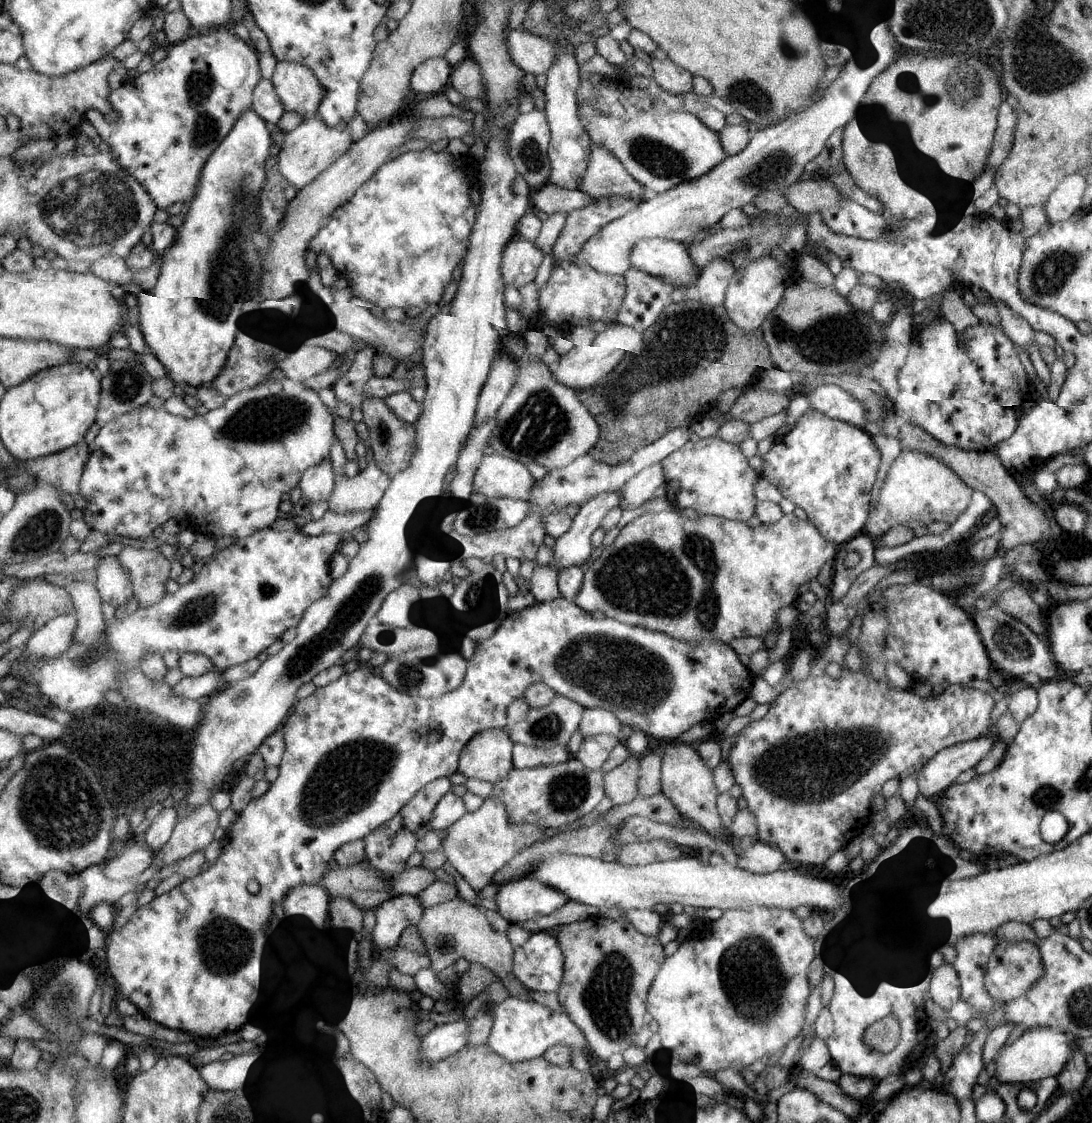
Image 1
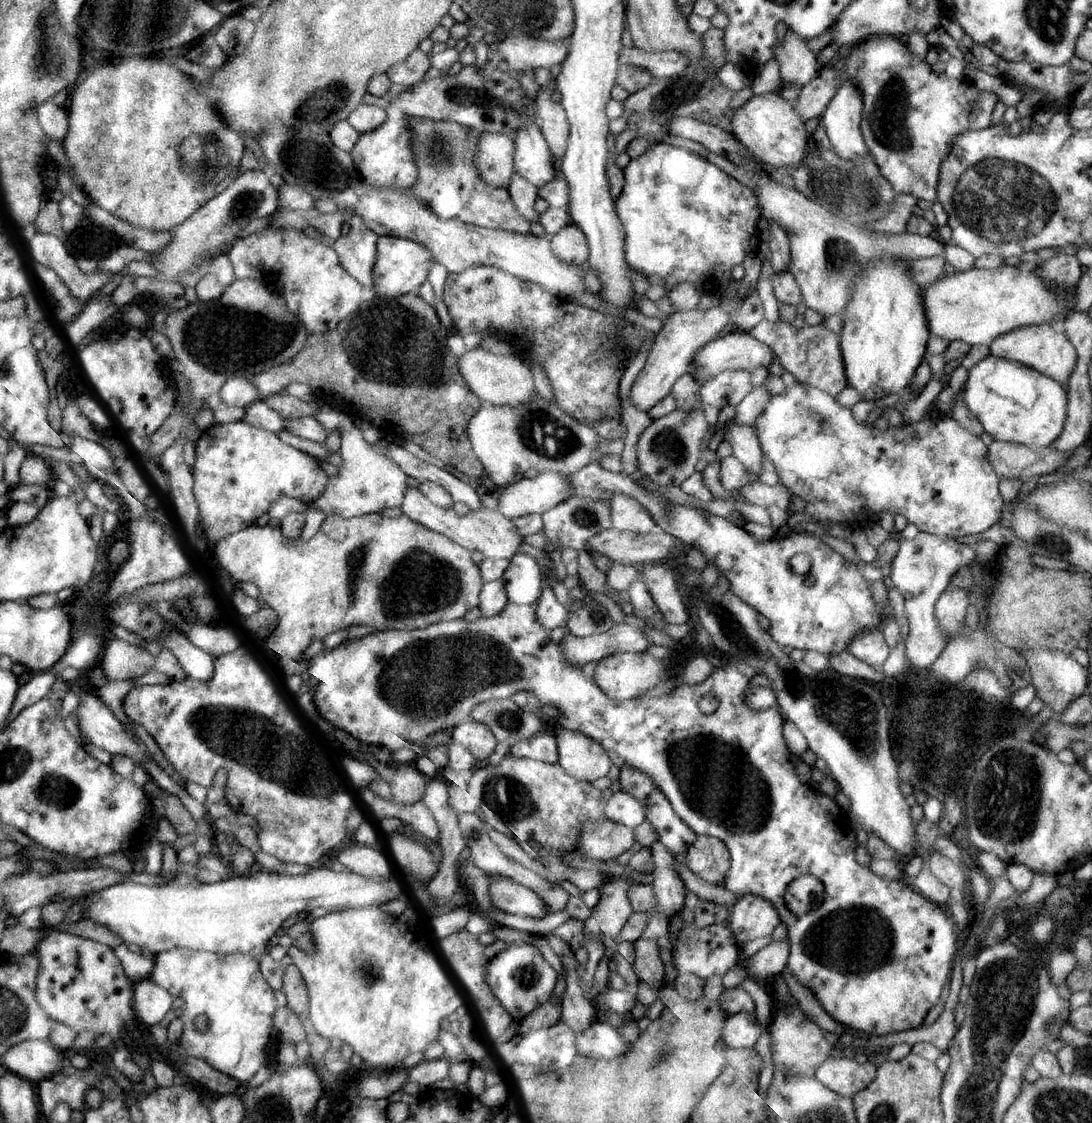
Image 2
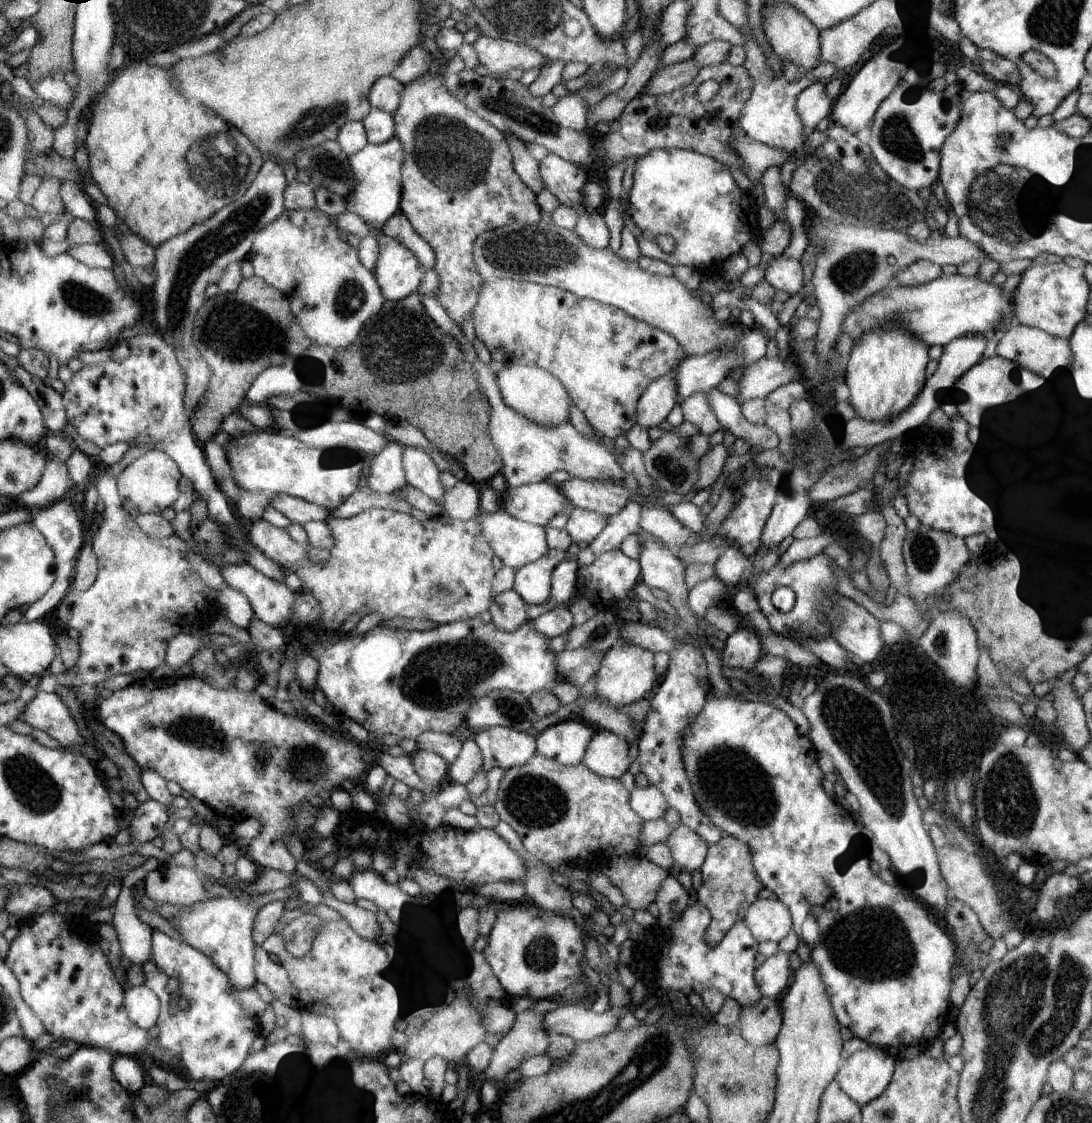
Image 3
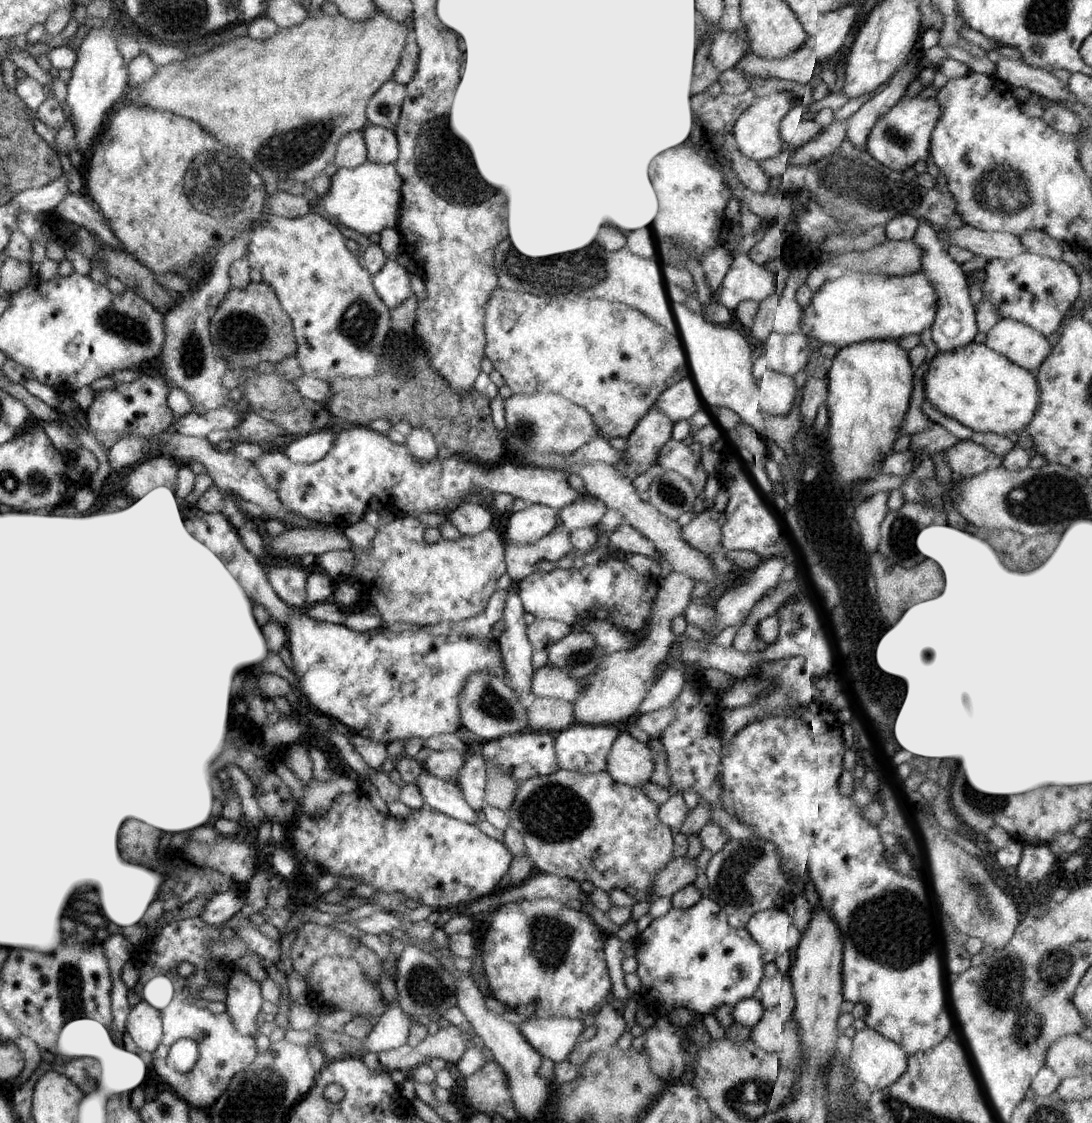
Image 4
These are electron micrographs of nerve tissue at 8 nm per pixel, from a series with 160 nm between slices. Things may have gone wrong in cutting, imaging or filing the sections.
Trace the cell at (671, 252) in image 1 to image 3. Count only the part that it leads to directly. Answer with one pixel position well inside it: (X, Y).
(400, 272)

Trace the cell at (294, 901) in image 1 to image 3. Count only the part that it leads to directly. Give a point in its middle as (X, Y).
(767, 919)

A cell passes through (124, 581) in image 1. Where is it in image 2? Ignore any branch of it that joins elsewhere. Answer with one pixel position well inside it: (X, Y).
(951, 609)

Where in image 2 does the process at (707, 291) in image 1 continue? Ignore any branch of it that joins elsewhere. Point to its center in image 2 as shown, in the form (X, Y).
(357, 252)

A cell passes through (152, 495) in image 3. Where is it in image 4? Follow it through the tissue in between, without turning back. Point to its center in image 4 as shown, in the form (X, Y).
(154, 481)

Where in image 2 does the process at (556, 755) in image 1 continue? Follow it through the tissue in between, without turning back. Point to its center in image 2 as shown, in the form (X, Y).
(544, 748)

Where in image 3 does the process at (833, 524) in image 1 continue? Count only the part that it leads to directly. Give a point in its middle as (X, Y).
(266, 465)

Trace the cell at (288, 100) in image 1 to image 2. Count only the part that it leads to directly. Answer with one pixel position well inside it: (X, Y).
(798, 64)

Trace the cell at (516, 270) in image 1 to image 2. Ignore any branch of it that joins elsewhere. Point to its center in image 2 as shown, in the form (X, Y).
(571, 245)

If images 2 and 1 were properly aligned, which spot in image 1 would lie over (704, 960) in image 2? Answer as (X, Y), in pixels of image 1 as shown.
(361, 959)

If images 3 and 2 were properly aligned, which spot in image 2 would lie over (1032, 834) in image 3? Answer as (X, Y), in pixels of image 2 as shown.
(1022, 830)

